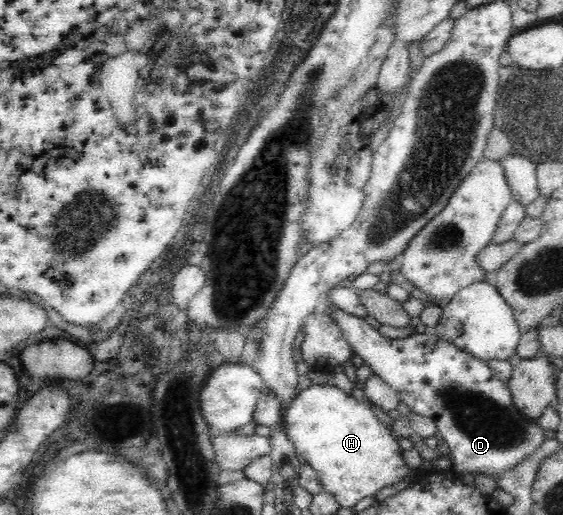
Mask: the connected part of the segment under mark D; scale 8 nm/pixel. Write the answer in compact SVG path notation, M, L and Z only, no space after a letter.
M329 303L329 315L353 348L358 362L368 365L374 374L397 391L399 400L407 404L412 412L434 419L438 432L450 448L451 470L458 476L473 472L474 476L486 474L495 480L505 470L530 456L546 440L546 430L536 420L530 420L519 413L509 388L493 374L487 361L460 350L449 339L440 339L430 330L425 333L414 332L404 338L388 338L366 323L364 318L343 311L332 303Z

